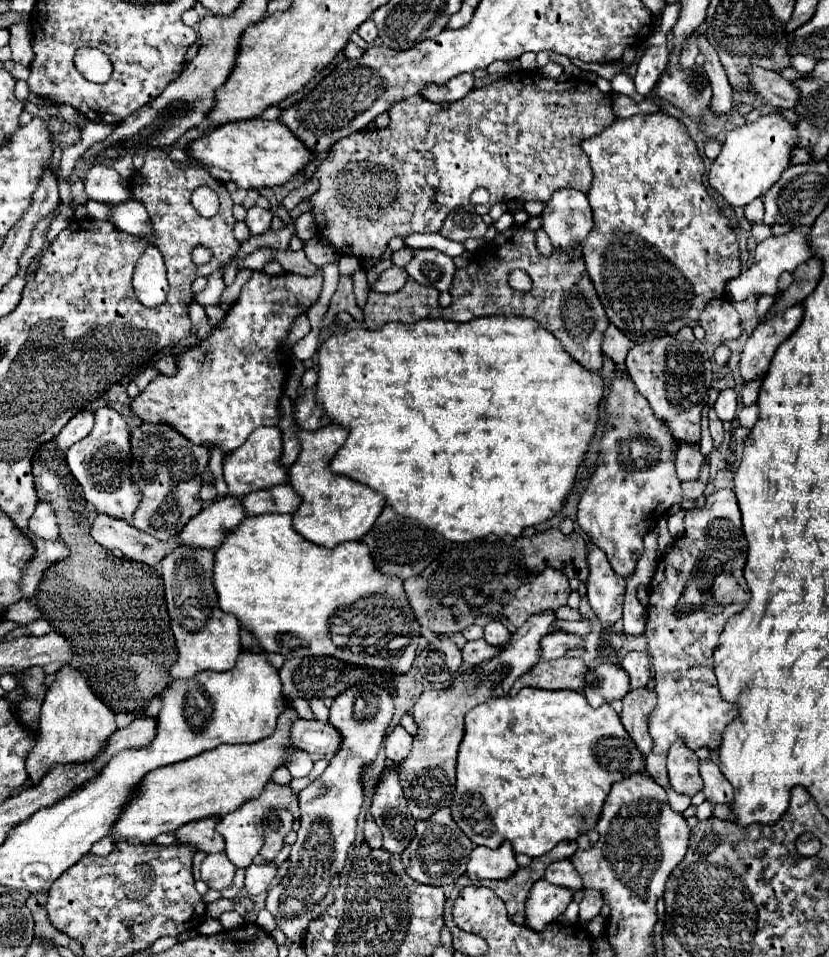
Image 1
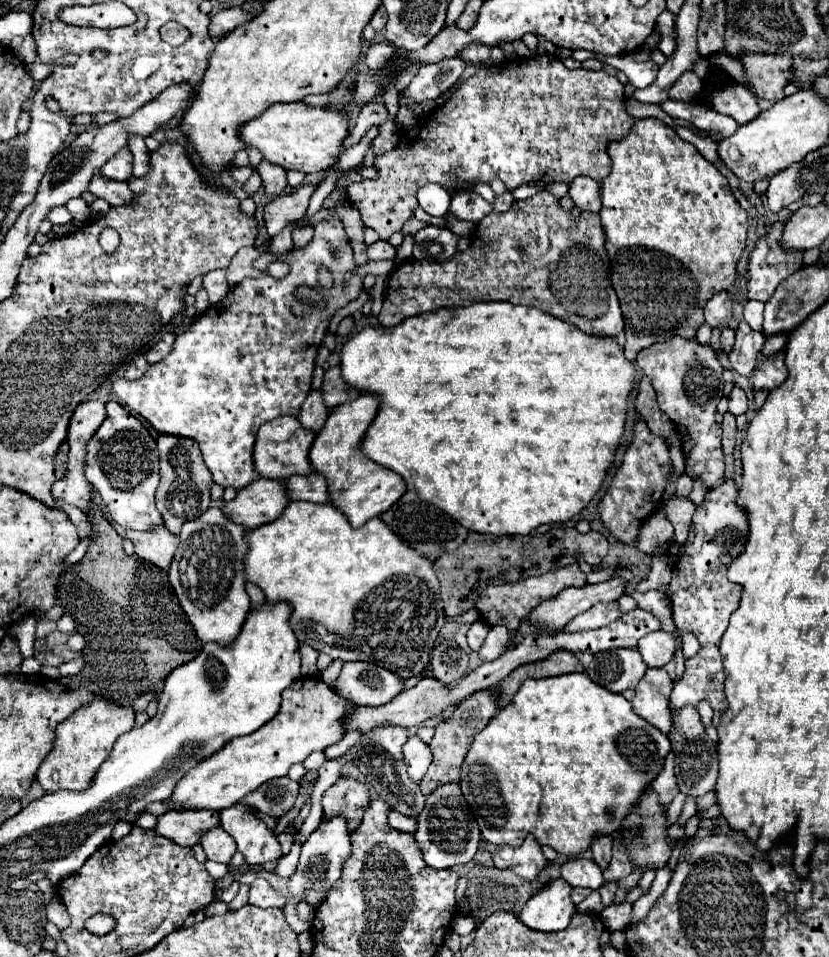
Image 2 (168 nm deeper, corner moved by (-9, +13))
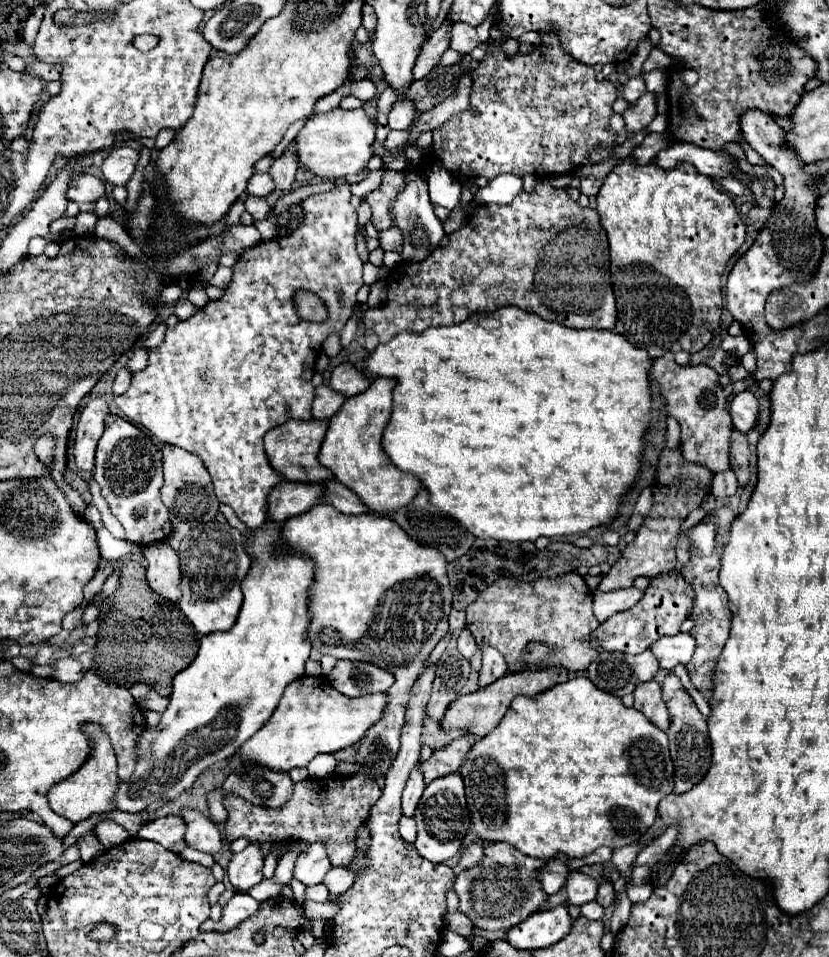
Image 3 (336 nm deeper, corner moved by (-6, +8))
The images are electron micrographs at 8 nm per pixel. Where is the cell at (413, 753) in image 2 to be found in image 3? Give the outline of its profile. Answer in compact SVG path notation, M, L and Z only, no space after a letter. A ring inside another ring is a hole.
M421 761L413 767L411 775L409 775L409 781L405 785L405 791L403 791L403 815L413 815L421 795L423 795L423 789L425 789L425 783L423 783L423 773L421 773Z

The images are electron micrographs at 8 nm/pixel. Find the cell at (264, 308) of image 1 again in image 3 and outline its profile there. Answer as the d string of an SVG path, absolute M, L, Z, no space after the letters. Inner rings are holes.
M341 183L337 187L333 187L331 191L327 193L317 193L317 195L311 195L307 197L305 201L301 201L301 209L305 211L305 217L303 217L303 225L299 229L295 229L291 235L287 237L275 237L271 241L261 241L259 245L255 245L253 249L247 249L237 265L233 267L233 281L231 285L225 289L223 297L217 299L217 301L209 301L205 305L205 309L199 309L193 317L189 317L187 321L179 321L175 329L167 329L165 333L165 341L155 347L155 349L149 349L149 365L135 373L133 375L133 381L131 381L131 387L127 389L127 393L123 395L115 395L115 405L125 413L125 417L133 423L141 423L145 429L151 431L153 437L157 437L159 441L163 443L169 443L169 445L177 445L177 447L183 447L191 453L197 453L205 465L205 469L209 471L211 479L213 479L213 487L215 487L215 495L221 503L229 505L237 517L251 529L259 529L265 521L265 515L267 515L267 493L279 483L283 481L283 477L279 477L275 471L271 471L271 465L267 463L267 457L265 457L265 449L263 449L263 435L265 431L277 427L277 425L283 425L285 421L289 419L311 419L311 403L313 403L313 397L315 397L315 387L311 383L311 377L315 373L315 355L319 357L321 353L321 343L325 341L325 337L331 333L331 331L341 331L341 327L347 323L347 319L353 315L353 303L357 303L355 299L355 293L359 291L359 287L363 285L363 263L355 251L355 233L357 233L357 211L355 207L349 203L349 197L351 197L351 191L349 191L349 185L347 183ZM337 255L337 259L333 261L331 257ZM297 289L307 289L307 291L313 291L317 293L327 309L329 309L329 321L325 323L307 323L307 321L301 321L293 309L293 303L291 303L291 297ZM337 293L343 293L343 299L337 297Z

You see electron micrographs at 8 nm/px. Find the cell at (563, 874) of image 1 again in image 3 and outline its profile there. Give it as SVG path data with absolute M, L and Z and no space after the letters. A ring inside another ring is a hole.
M571 871L565 881L565 889L571 905L583 905L593 901L597 895L597 887L599 883L581 871Z

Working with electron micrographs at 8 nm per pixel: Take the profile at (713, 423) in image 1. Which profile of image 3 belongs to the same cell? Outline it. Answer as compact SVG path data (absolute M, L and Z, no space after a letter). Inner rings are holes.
M731 429L731 441L729 441L729 459L733 465L733 471L739 479L741 485L747 483L749 479L749 445L747 445L747 437L741 431Z

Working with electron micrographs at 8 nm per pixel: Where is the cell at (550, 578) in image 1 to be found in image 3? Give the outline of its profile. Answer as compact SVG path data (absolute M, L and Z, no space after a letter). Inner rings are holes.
M575 571L549 579L537 579L531 583L499 579L485 591L481 591L479 597L467 607L467 629L473 633L479 649L499 649L511 673L535 669L519 661L521 651L529 641L545 641L549 645L557 645L557 653L551 659L547 659L541 665L541 669L561 665L567 671L575 673L585 671L589 663L597 657L597 651L585 643L585 637L599 627L591 605L593 595L587 589L583 577Z

